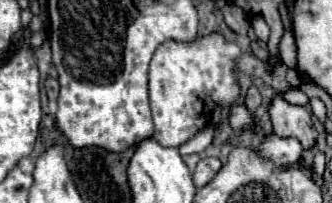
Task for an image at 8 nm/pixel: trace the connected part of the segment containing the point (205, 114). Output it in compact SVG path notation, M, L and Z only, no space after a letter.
M208 33L192 39L190 43L178 43L168 39L158 47L150 63L150 107L154 117L154 139L164 147L180 147L198 135L210 121L216 107L224 109L238 101L240 85L236 81L236 61L240 57L240 47L230 43L220 33Z

